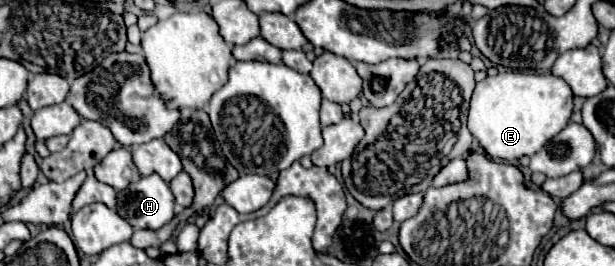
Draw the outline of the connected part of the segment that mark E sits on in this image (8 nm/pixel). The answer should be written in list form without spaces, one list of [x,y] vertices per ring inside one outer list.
[[[501,72],[477,82],[469,104],[469,132],[493,160],[511,162],[539,152],[567,126],[571,110],[573,94],[565,80],[553,74]]]

